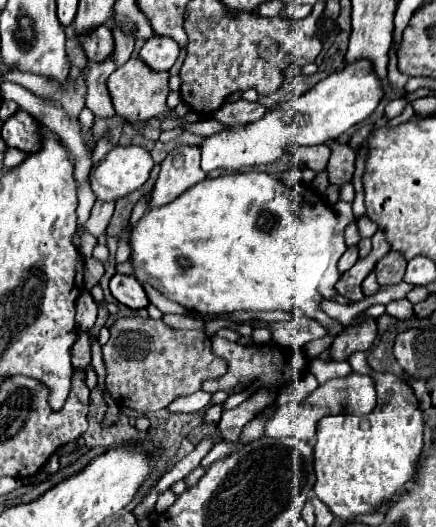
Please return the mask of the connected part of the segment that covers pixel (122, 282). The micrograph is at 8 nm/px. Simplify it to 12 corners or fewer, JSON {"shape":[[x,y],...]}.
{"shape":[[114,275],[110,293],[130,309],[150,303],[144,287],[132,275]]}

